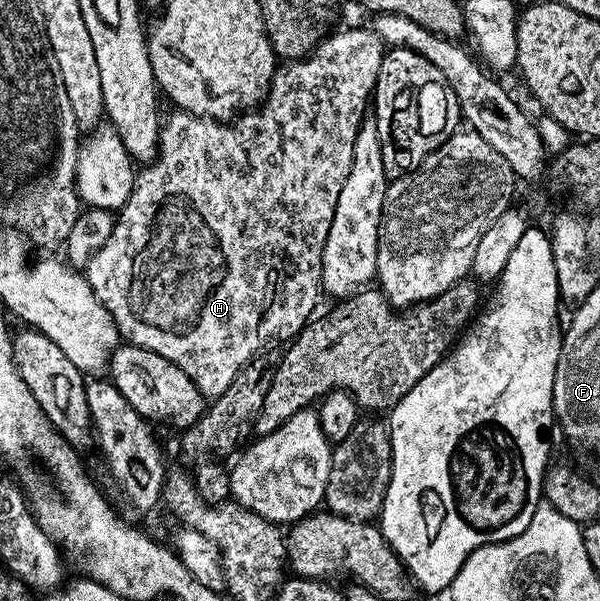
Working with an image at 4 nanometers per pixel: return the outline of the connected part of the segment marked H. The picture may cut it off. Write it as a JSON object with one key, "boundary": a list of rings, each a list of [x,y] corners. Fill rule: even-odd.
{"boundary":[[[374,28],[347,29],[344,33],[333,33],[320,41],[315,51],[300,61],[287,61],[284,69],[283,66],[276,68],[261,104],[228,122],[212,121],[209,117],[198,117],[182,111],[172,112],[172,117],[162,122],[159,151],[155,160],[138,170],[133,191],[122,209],[118,210],[113,235],[105,239],[105,247],[87,258],[85,276],[89,287],[115,320],[120,334],[130,344],[157,351],[157,355],[165,355],[165,359],[177,363],[177,367],[181,367],[181,371],[193,379],[204,398],[220,397],[225,387],[233,383],[240,369],[262,350],[259,348],[266,341],[271,341],[274,337],[294,338],[312,320],[314,313],[311,312],[321,298],[325,239],[333,223],[333,211],[337,211],[337,195],[341,195],[341,187],[345,187],[345,179],[349,179],[349,167],[353,167],[353,145],[357,143],[359,126],[365,120],[363,112],[366,109],[368,112],[369,102],[375,92],[385,52],[383,40]]]}

